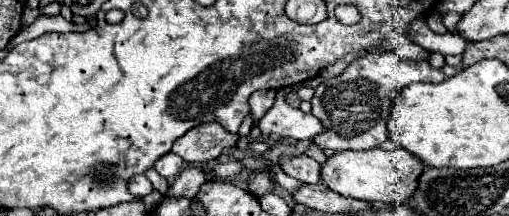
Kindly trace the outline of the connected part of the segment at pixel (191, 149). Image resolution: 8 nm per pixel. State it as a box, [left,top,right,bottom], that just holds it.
[172,123,238,163]

